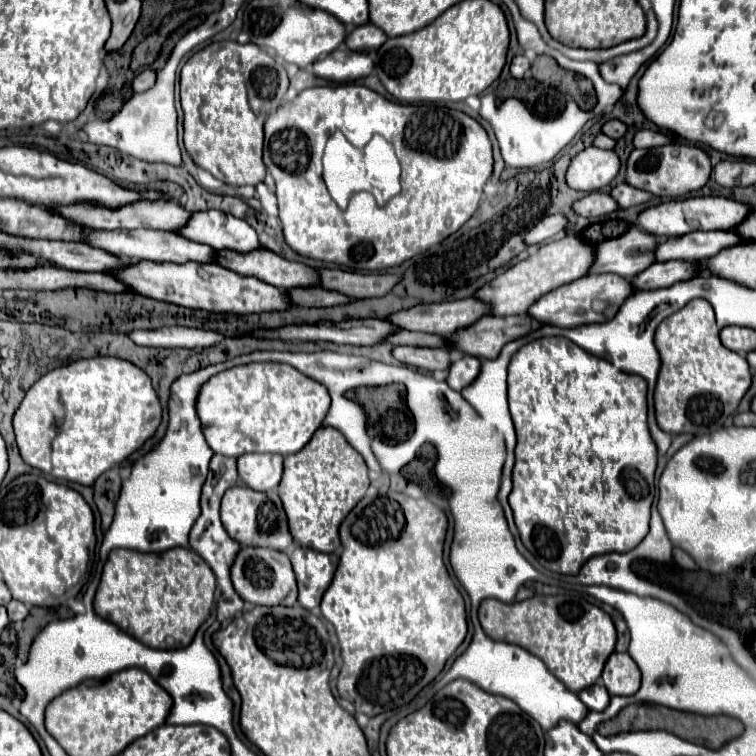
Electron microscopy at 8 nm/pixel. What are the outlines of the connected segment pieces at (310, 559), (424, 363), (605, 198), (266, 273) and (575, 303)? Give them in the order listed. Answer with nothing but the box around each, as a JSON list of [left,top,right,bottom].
[[290,546,338,610],[392,346,452,372],[572,192,618,218],[214,248,318,290],[526,274,632,328]]

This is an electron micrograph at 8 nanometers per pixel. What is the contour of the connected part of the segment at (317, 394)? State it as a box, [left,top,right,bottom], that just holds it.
[196,362,330,458]

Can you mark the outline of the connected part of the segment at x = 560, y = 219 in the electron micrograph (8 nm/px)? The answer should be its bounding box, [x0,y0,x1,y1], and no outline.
[524,214,566,246]

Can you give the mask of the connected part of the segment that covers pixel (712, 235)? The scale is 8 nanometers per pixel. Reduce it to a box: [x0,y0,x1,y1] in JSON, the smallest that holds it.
[654,232,742,262]

